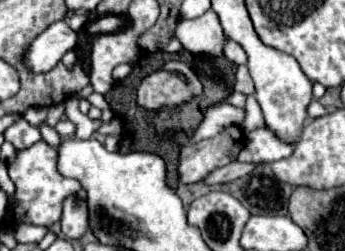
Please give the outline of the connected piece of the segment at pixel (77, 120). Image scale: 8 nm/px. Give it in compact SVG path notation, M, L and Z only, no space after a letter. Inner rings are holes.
M68 98L64 104L66 104L66 116L76 124L76 136L80 136L82 140L90 138L104 124L102 120L92 120L86 114L82 114L78 110L78 100L76 98Z

